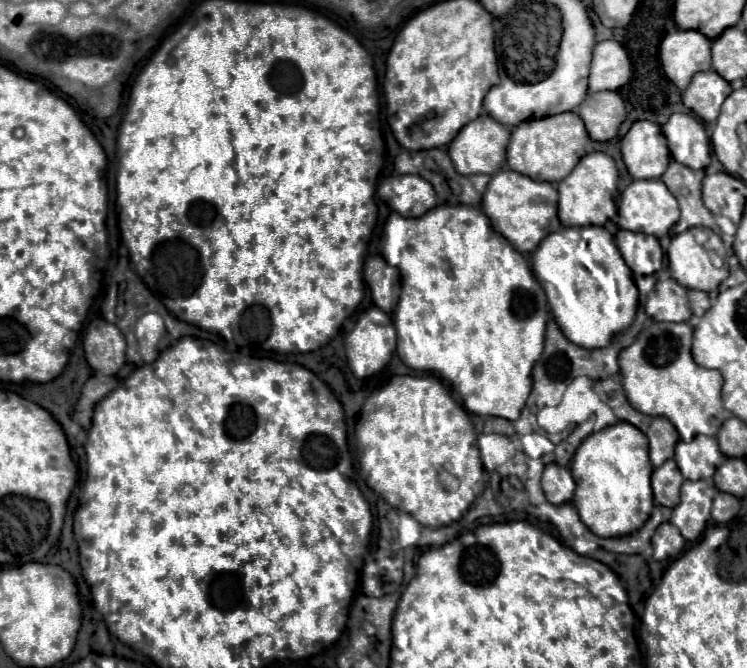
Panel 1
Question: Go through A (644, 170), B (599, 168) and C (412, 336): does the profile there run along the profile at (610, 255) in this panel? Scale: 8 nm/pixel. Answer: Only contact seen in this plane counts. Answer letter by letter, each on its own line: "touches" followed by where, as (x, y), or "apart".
A: apart
B: touches (583, 227)
C: touches (538, 282)

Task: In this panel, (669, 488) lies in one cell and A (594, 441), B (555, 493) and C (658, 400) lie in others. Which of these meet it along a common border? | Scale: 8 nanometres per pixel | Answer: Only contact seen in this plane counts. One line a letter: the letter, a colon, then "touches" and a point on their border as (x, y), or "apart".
A: touches (651, 487)
B: apart
C: apart

